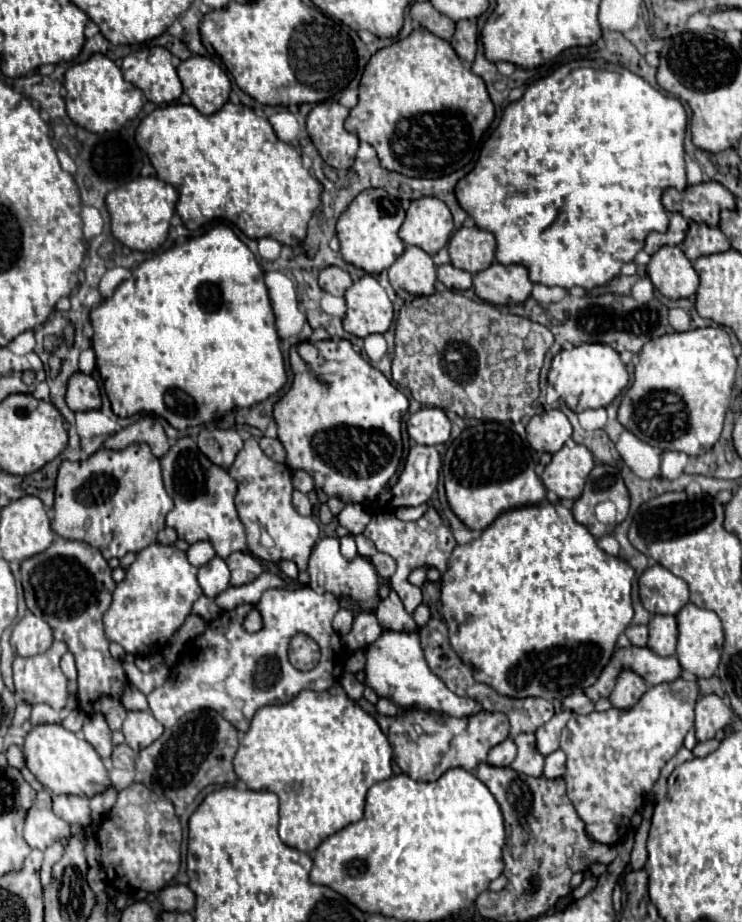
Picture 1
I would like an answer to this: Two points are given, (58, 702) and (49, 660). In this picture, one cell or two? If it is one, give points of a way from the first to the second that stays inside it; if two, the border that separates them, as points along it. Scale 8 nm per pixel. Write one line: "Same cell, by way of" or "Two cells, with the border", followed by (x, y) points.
Same cell, by way of (49, 683)

